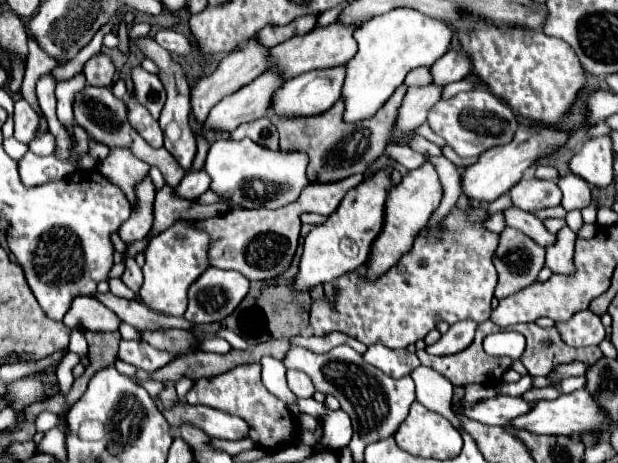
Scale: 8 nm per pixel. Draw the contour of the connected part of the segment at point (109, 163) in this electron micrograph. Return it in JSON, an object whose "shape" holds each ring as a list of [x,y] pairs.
{"shape":[[[113,149],[97,167],[109,181],[121,187],[133,203],[133,183],[149,173],[149,165],[131,155],[131,149]]]}

